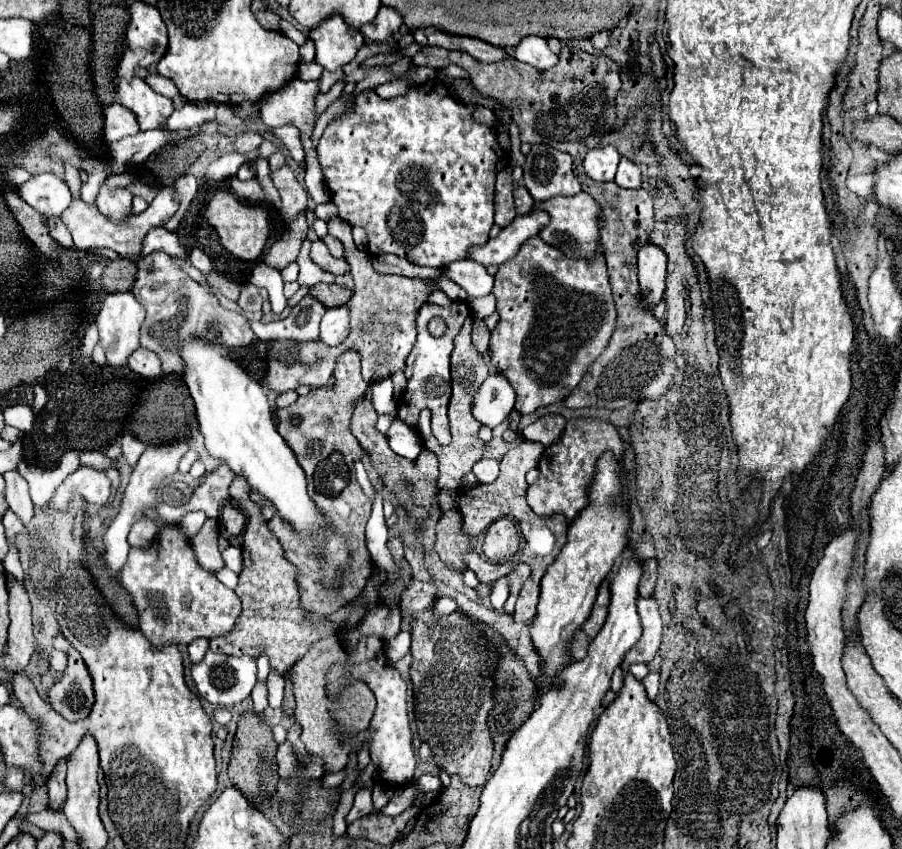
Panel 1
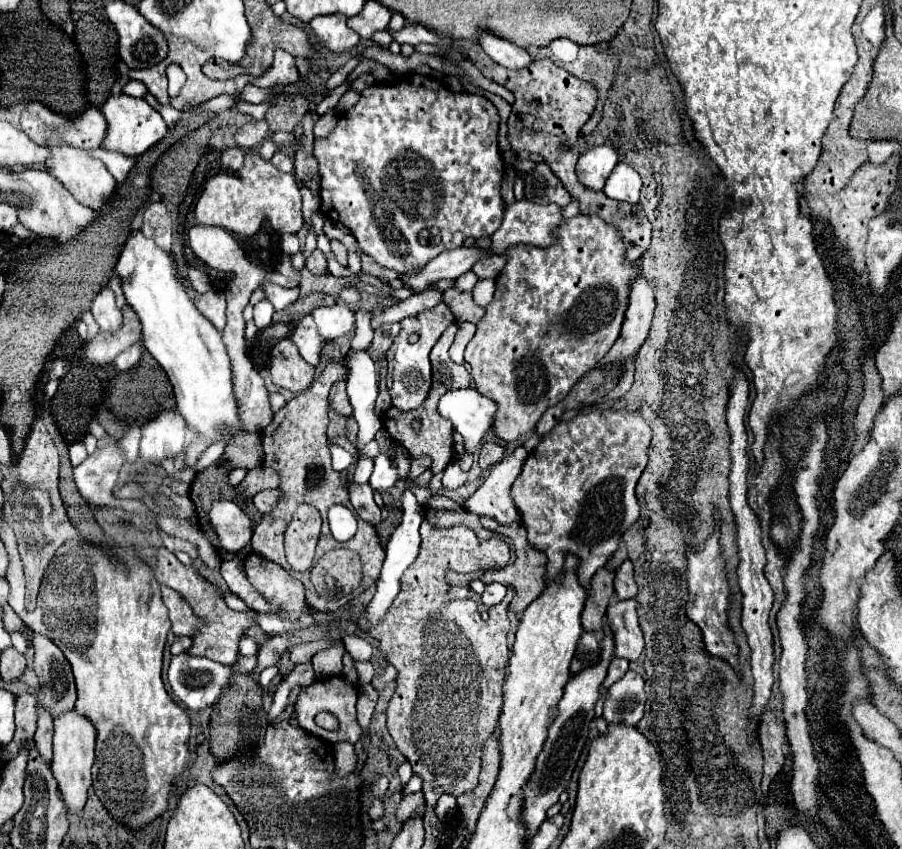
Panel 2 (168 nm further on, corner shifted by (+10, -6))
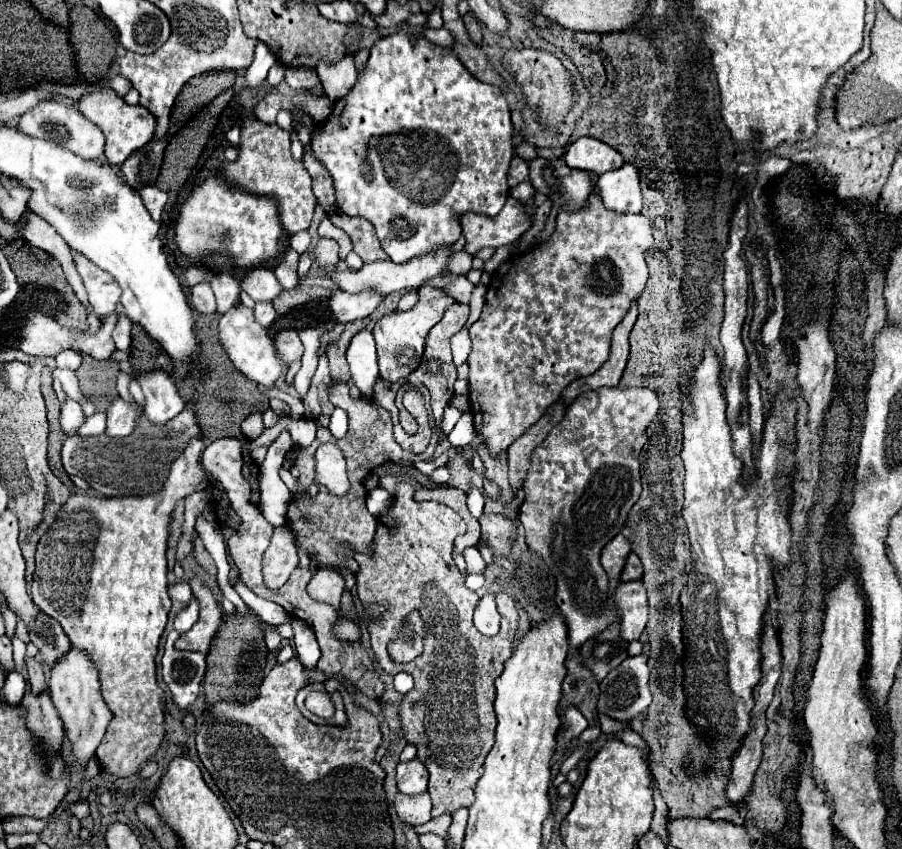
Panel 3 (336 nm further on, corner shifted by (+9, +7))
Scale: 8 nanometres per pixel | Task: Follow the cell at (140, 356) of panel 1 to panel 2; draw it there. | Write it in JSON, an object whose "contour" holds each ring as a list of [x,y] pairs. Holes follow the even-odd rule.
{"contour":[[[129,346],[127,350],[123,350],[117,358],[115,358],[115,366],[119,370],[129,370],[133,368],[137,362],[139,362],[139,356],[141,356],[141,346]]]}

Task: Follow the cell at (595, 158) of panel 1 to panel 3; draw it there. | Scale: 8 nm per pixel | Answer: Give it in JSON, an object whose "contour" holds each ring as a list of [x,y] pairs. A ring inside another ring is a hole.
{"contour":[[[580,137],[572,141],[564,157],[570,169],[588,171],[594,175],[602,175],[606,171],[618,169],[624,163],[624,159],[620,157],[620,153],[616,153],[616,149],[604,145],[594,137]]]}

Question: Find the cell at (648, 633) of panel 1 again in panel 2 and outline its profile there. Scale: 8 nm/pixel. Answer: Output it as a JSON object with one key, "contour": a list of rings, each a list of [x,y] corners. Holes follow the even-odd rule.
{"contour":[[[617,600],[607,608],[607,624],[615,640],[615,656],[637,660],[643,652],[643,632],[637,622],[635,600]]]}

